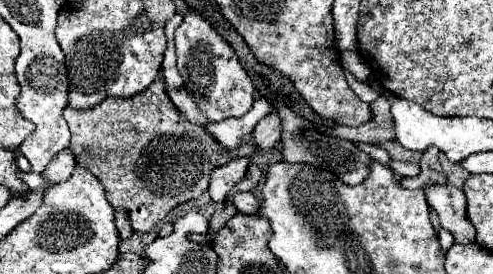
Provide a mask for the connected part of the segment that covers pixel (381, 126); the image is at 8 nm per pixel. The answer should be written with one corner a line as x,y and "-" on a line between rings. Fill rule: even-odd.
381,94
374,102
370,103
372,109
372,121
360,125
360,127
346,127
346,125
336,125
334,129
324,127
324,133
330,133
334,137
348,139
352,143
384,143
392,141
394,135
394,119
390,115
390,101
388,95

